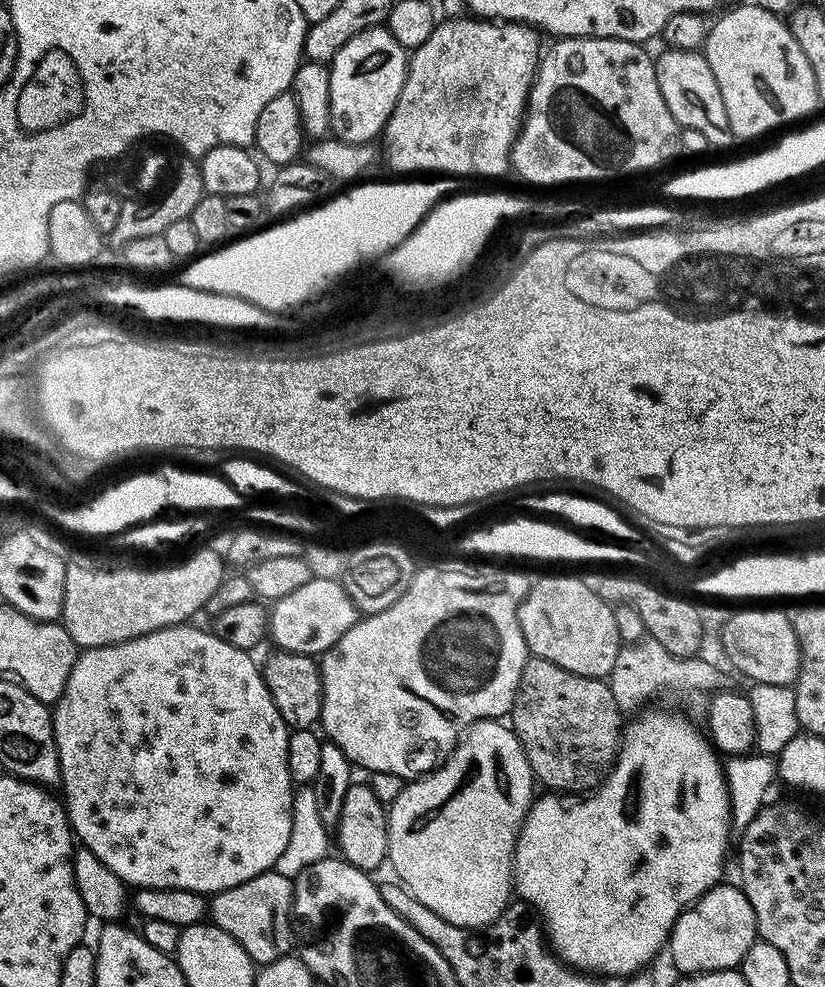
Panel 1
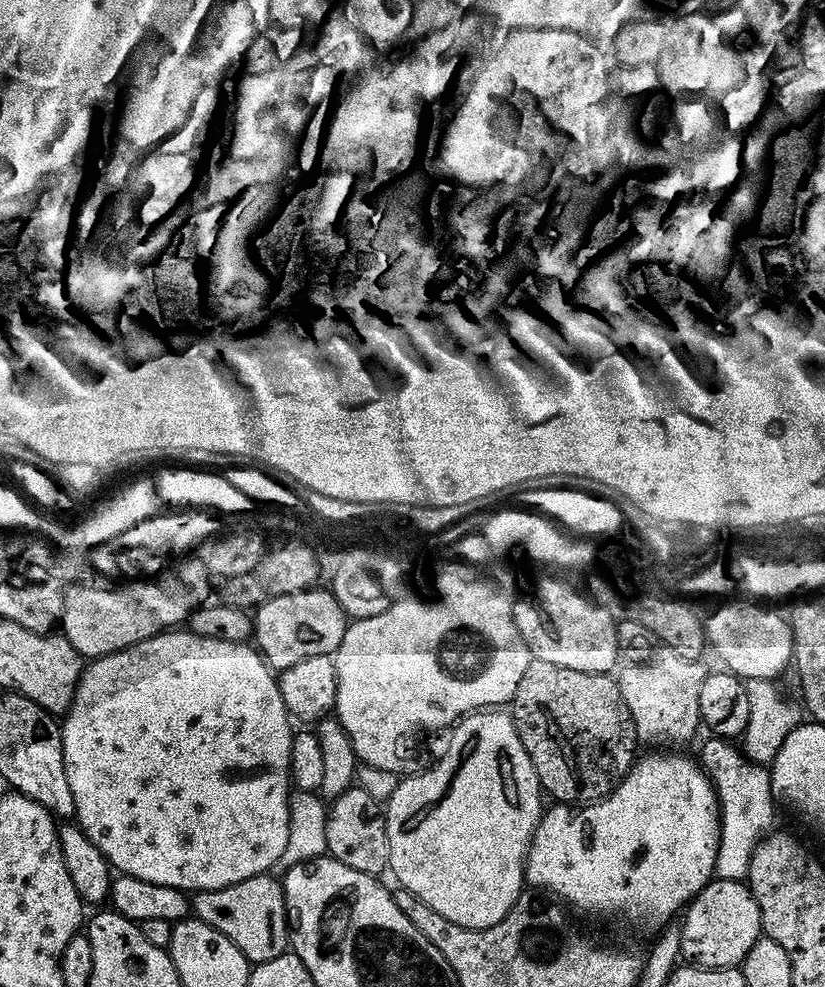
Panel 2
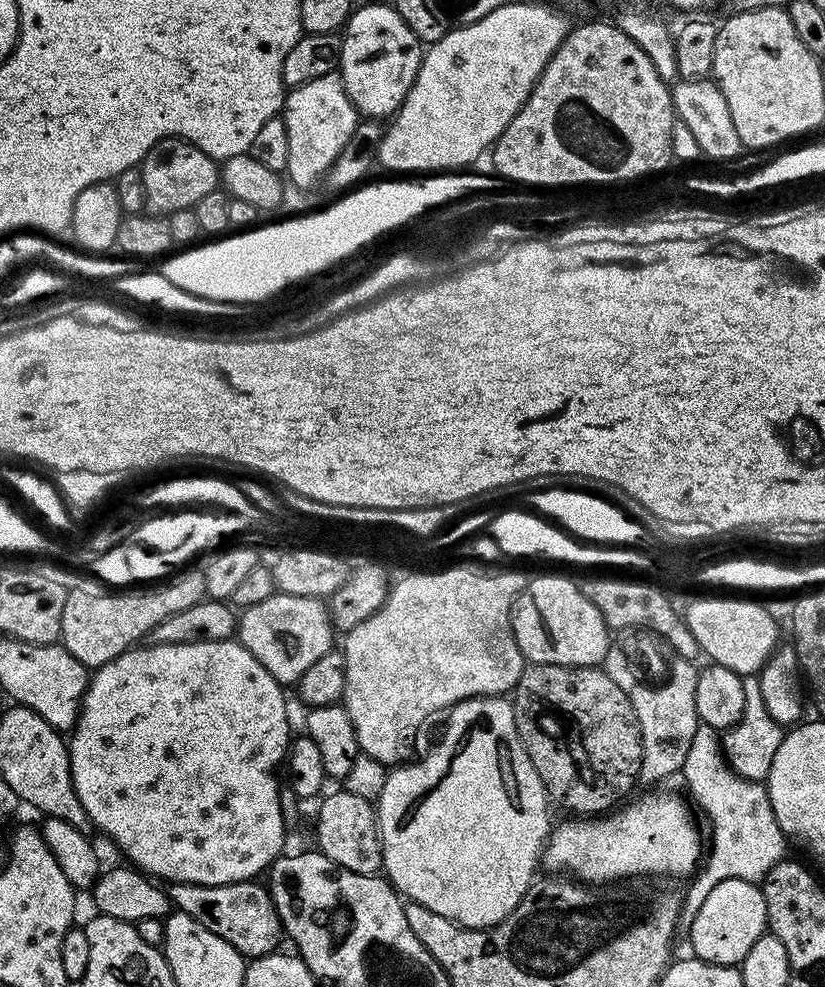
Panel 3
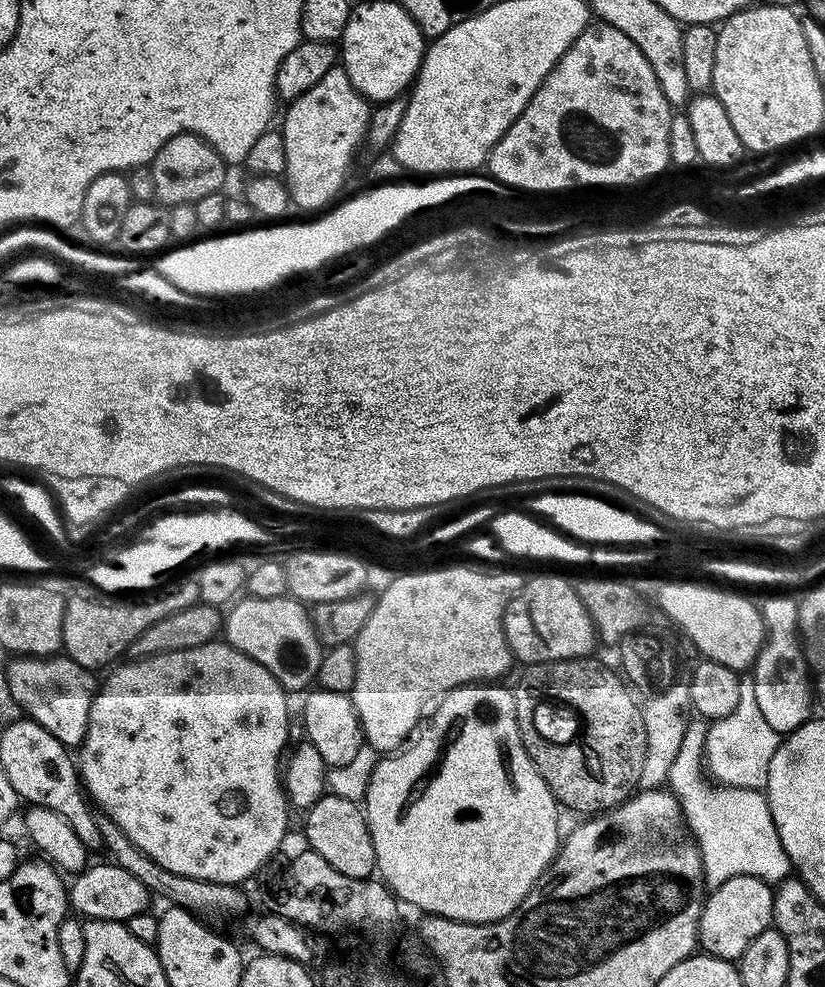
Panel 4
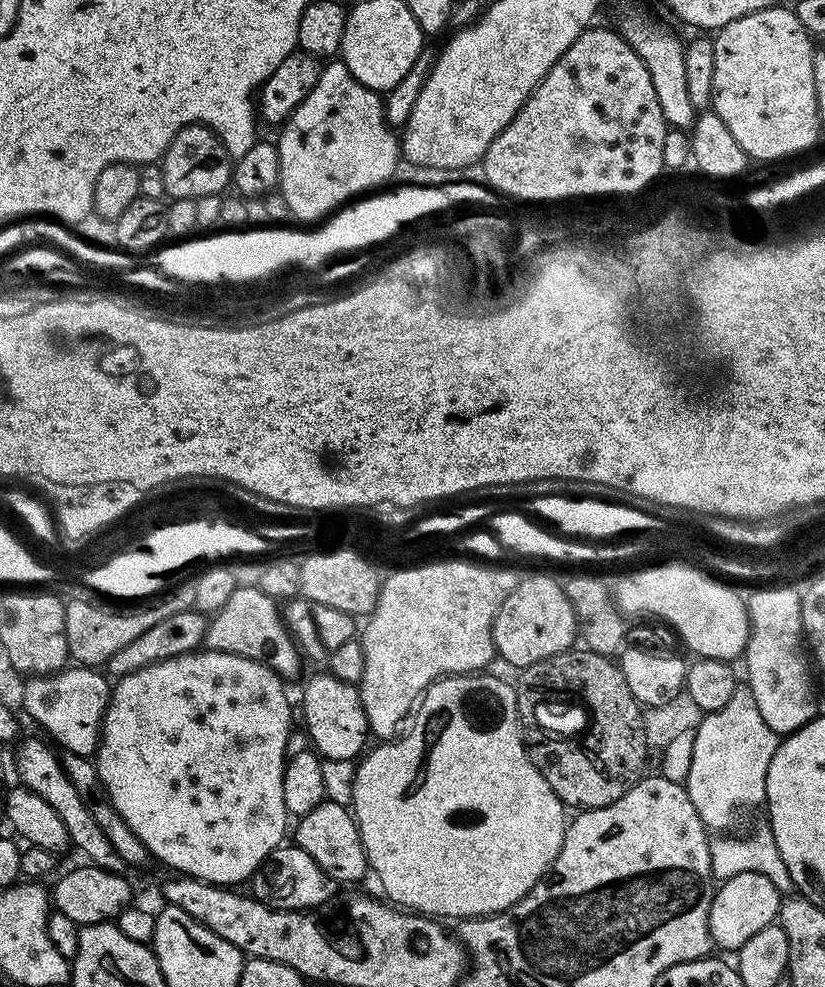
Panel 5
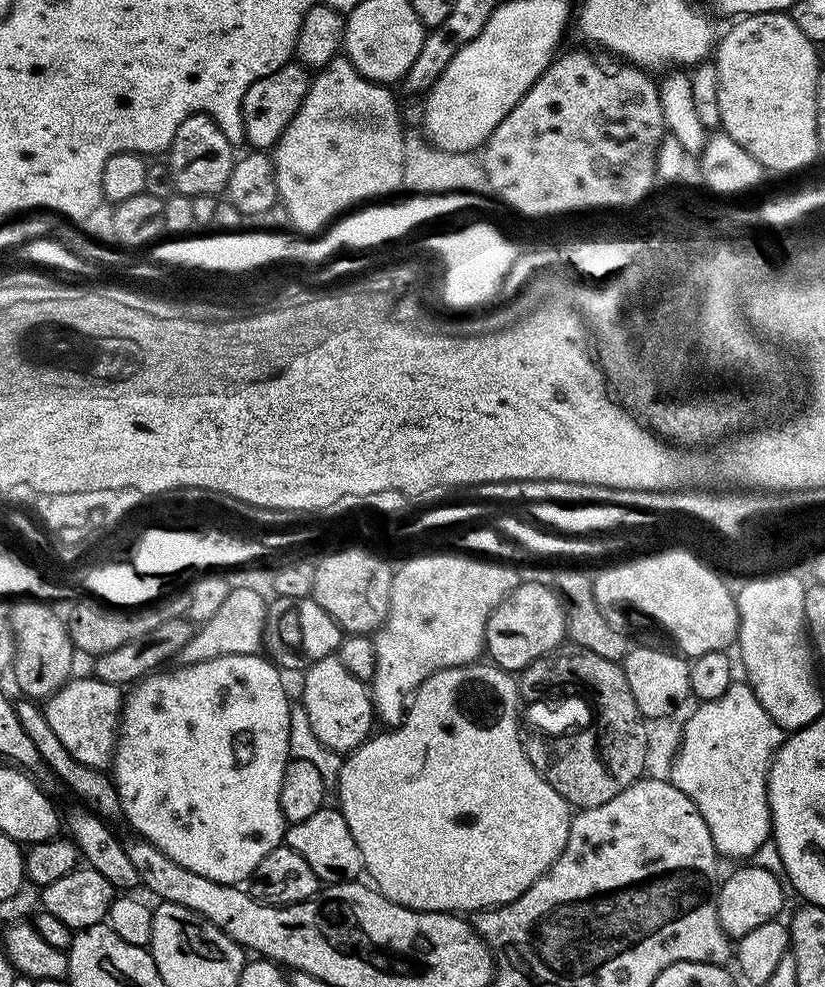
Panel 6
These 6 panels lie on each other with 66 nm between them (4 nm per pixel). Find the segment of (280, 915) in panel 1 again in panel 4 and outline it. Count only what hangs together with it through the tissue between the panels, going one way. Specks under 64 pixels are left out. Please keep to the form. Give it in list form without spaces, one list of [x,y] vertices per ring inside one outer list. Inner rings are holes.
[[[100,814],[97,815],[96,821],[98,830],[102,834],[103,851],[108,852],[107,859],[111,863],[122,866],[122,870],[134,874],[134,878],[138,878],[138,882],[142,882],[142,886],[146,886],[153,897],[161,896],[162,899],[168,900],[164,902],[171,907],[184,908],[193,916],[204,917],[210,922],[213,922],[214,919],[236,920],[240,915],[243,917],[249,911],[249,909],[247,910],[248,896],[243,892],[245,890],[243,887],[234,884],[215,884],[209,880],[186,878],[182,874],[174,874],[170,870],[166,870],[166,866],[158,866],[158,862],[154,862],[154,858],[142,854],[142,850],[138,850],[138,846],[134,846],[134,842],[130,842],[130,838],[126,838],[122,826],[118,826],[118,822],[114,822],[114,818]]]

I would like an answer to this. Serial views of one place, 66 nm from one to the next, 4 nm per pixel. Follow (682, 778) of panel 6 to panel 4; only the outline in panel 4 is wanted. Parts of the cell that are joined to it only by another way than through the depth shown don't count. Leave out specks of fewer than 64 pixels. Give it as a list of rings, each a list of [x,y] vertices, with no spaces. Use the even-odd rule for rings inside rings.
[[[751,675],[740,676],[738,706],[726,718],[718,718],[708,725],[704,744],[704,766],[707,775],[717,785],[732,788],[767,789],[770,774],[770,758],[778,750],[781,733],[766,722],[762,709],[758,707],[758,694],[754,694],[754,679]]]

